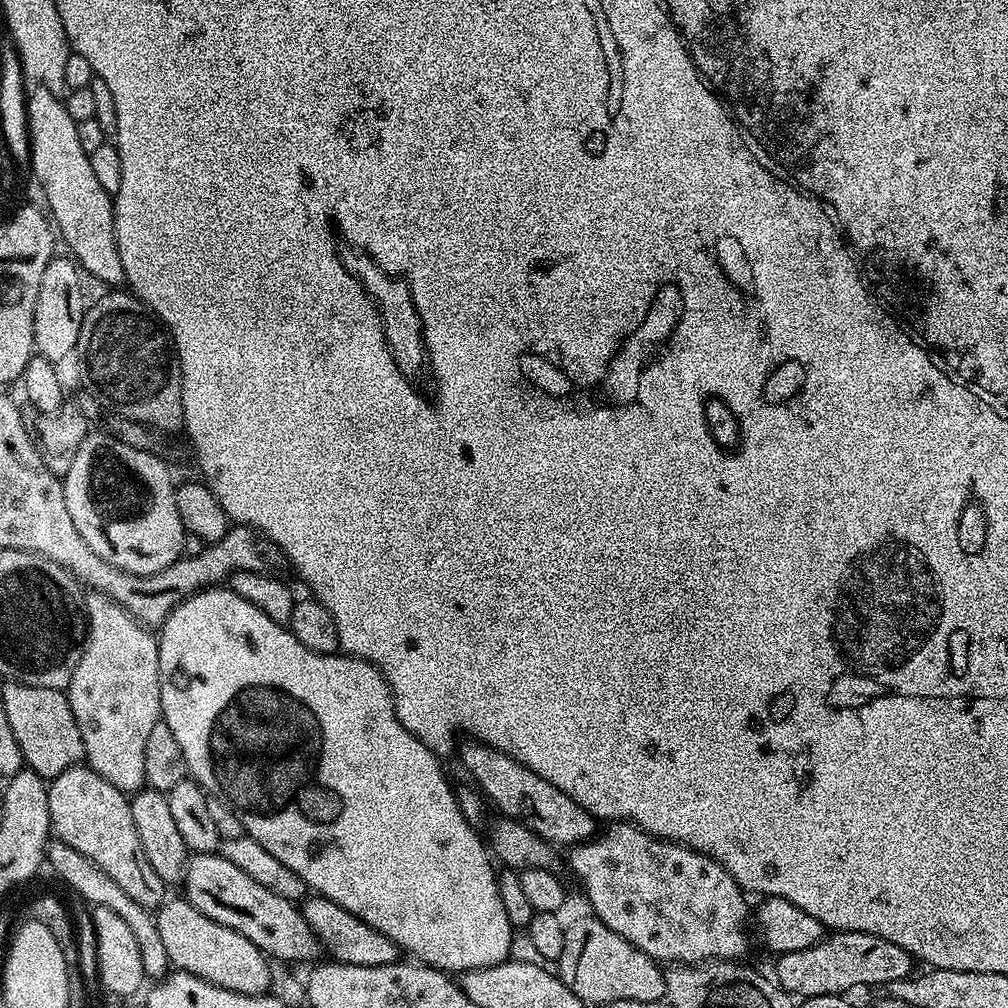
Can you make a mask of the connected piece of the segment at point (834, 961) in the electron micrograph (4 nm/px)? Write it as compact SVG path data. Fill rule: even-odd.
M833 931L814 946L779 953L775 960L775 983L796 998L818 994L839 996L851 993L851 988L860 988L863 984L885 986L888 982L911 977L914 972L914 958L902 950L902 946L894 946L894 942L886 942L886 938L861 932Z

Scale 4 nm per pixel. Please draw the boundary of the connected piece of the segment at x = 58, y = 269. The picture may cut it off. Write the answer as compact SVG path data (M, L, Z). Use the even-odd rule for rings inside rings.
M57 254L42 273L42 286L38 290L38 306L34 310L35 351L53 362L61 362L73 355L82 330L86 303L80 289L80 276L75 259ZM77 272L77 273L76 273ZM80 275L80 276L79 276Z

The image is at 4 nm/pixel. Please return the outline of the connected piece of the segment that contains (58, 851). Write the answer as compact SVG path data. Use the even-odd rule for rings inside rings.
M59 842L49 843L46 860L49 865L52 863L53 870L82 899L89 900L89 905L106 906L106 910L114 910L114 914L118 914L118 918L125 920L127 928L134 934L134 942L138 942L138 954L142 954L142 970L149 981L159 982L168 975L170 965L166 945L163 944L162 937L158 935L155 915L149 909L138 906L138 902L134 902L134 898L130 898L121 887L115 884L114 878L110 878L110 874L106 874L94 862L90 862L90 858L78 854L78 850L74 850L70 846Z

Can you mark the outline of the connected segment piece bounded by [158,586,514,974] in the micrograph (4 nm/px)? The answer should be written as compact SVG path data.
M228 586L205 588L204 591L195 592L193 596L182 601L164 619L164 623L158 632L158 643L160 646L160 710L162 718L170 726L174 739L178 741L178 746L182 746L182 754L186 754L186 766L191 779L195 780L209 796L217 796L223 804L230 805L234 810L234 814L238 814L238 818L242 822L247 835L252 836L258 842L262 842L262 846L266 846L266 850L270 850L270 854L274 854L274 858L278 858L278 862L282 862L285 866L290 866L290 870L294 870L294 874L298 874L302 878L302 882L307 884L317 897L329 899L330 902L334 902L338 907L349 911L350 914L361 919L362 922L366 922L366 925L373 927L374 930L381 931L390 942L397 945L401 953L406 954L406 952L409 952L412 955L409 957L415 958L421 964L428 964L432 968L440 969L441 972L459 974L469 972L472 968L489 968L509 959L514 929L510 918L506 918L506 910L502 907L502 898L498 898L497 873L495 871L492 872L493 861L490 859L489 849L486 847L481 833L479 836L476 833L479 831L469 824L467 818L462 814L462 810L456 801L456 792L454 788L448 785L448 780L444 777L443 770L440 769L441 761L436 753L431 752L421 740L414 738L414 734L410 734L410 730L406 730L406 726L402 726L396 720L396 707L392 701L392 692L388 688L388 682L384 679L384 675L380 673L379 668L375 668L367 660L361 660L347 654L323 656L317 652L306 650L306 646L302 646L302 642L298 642L298 638L294 638L294 634L289 632L285 625L274 622L274 618L266 618L266 614L262 614L262 610L258 610L258 606L254 606L254 602L246 602L246 598L234 594L231 587Z

